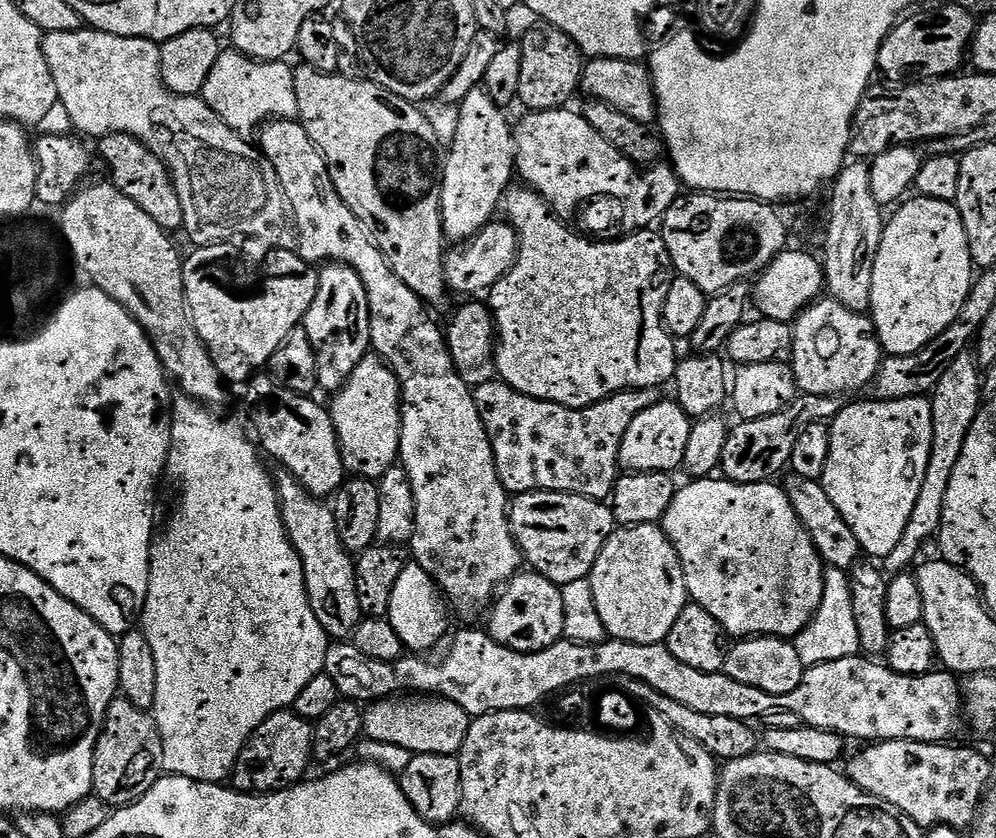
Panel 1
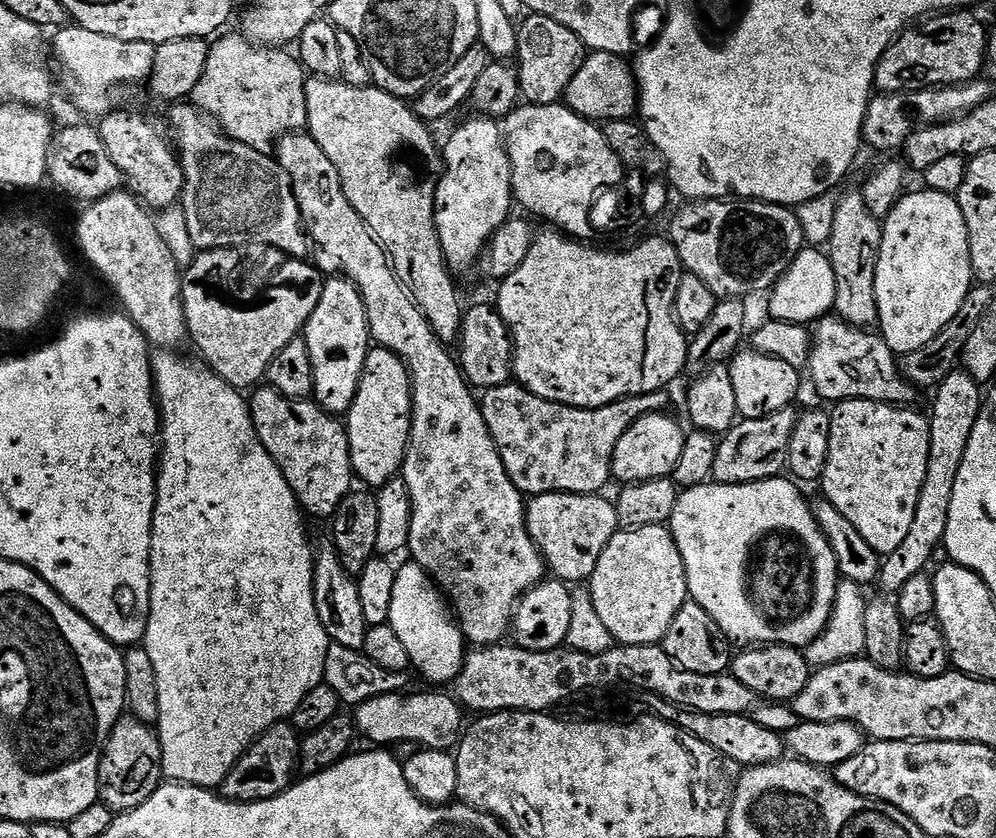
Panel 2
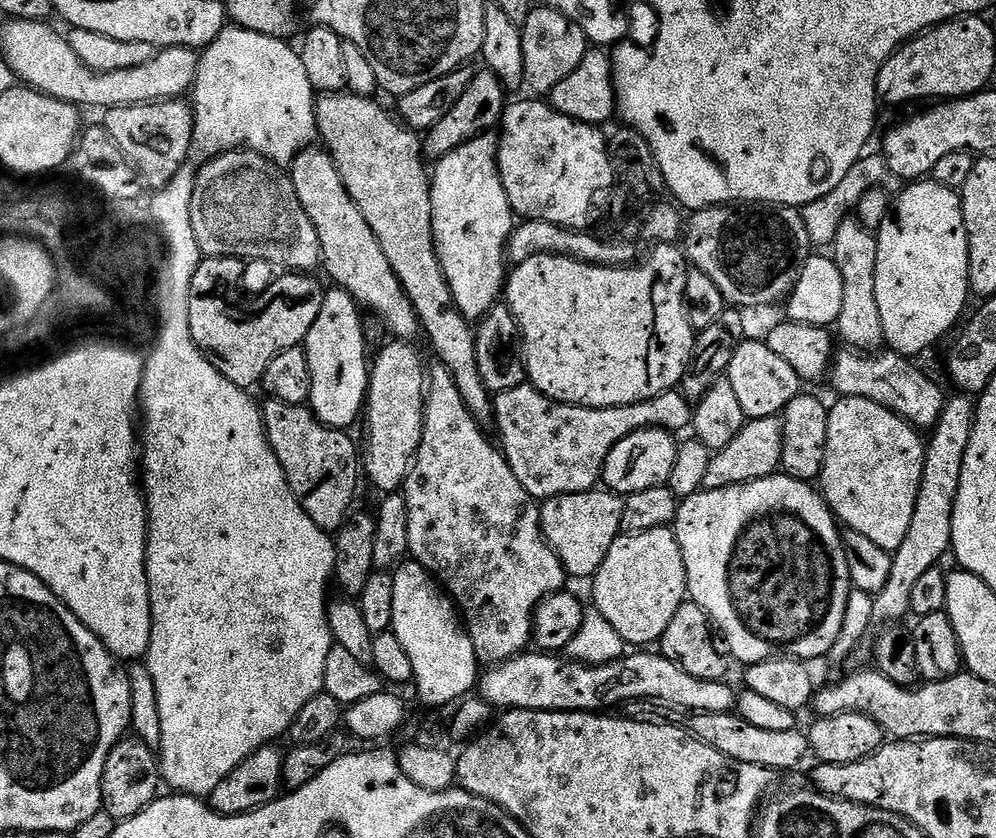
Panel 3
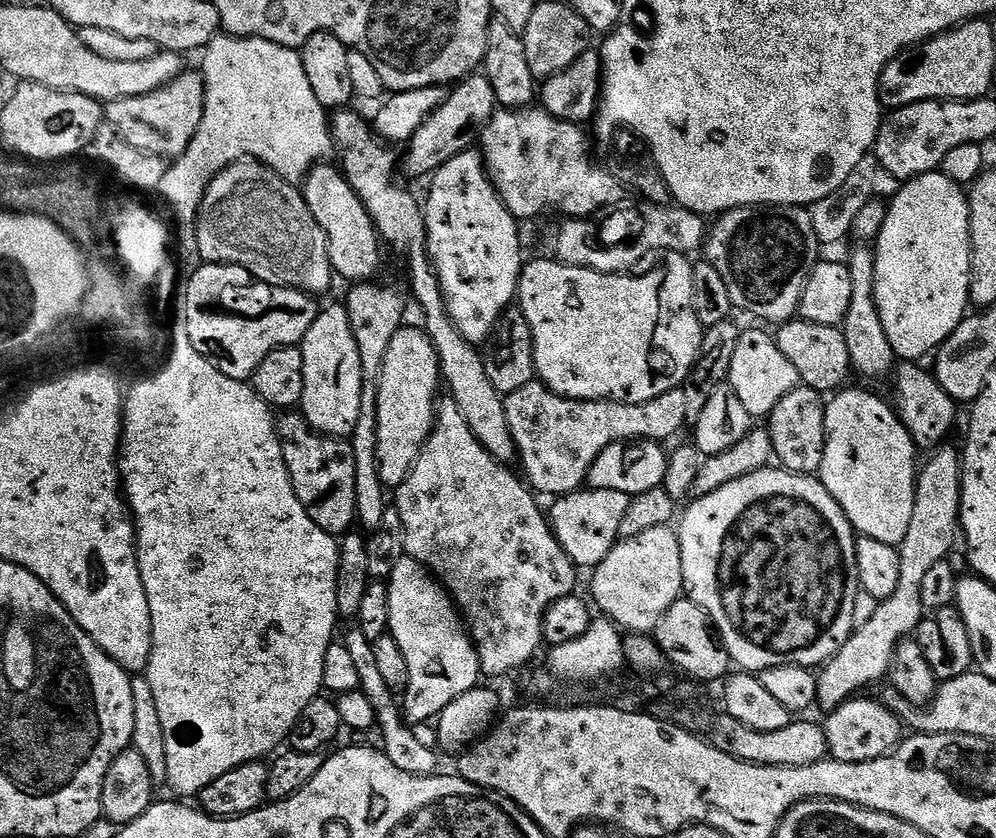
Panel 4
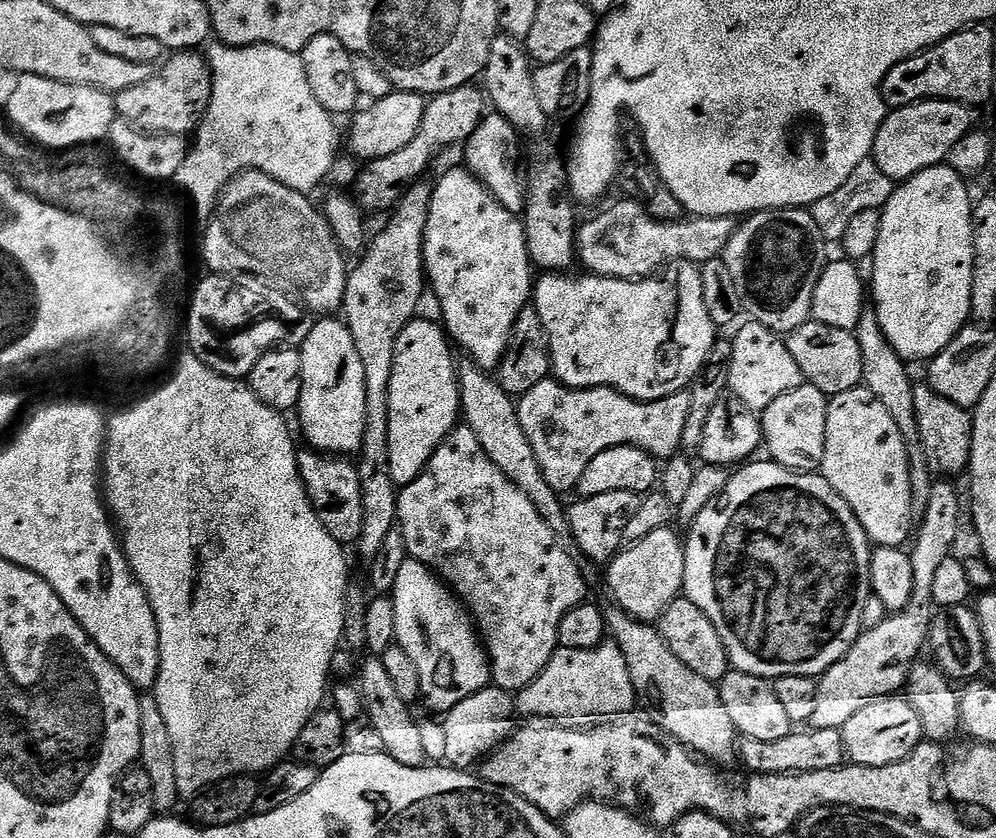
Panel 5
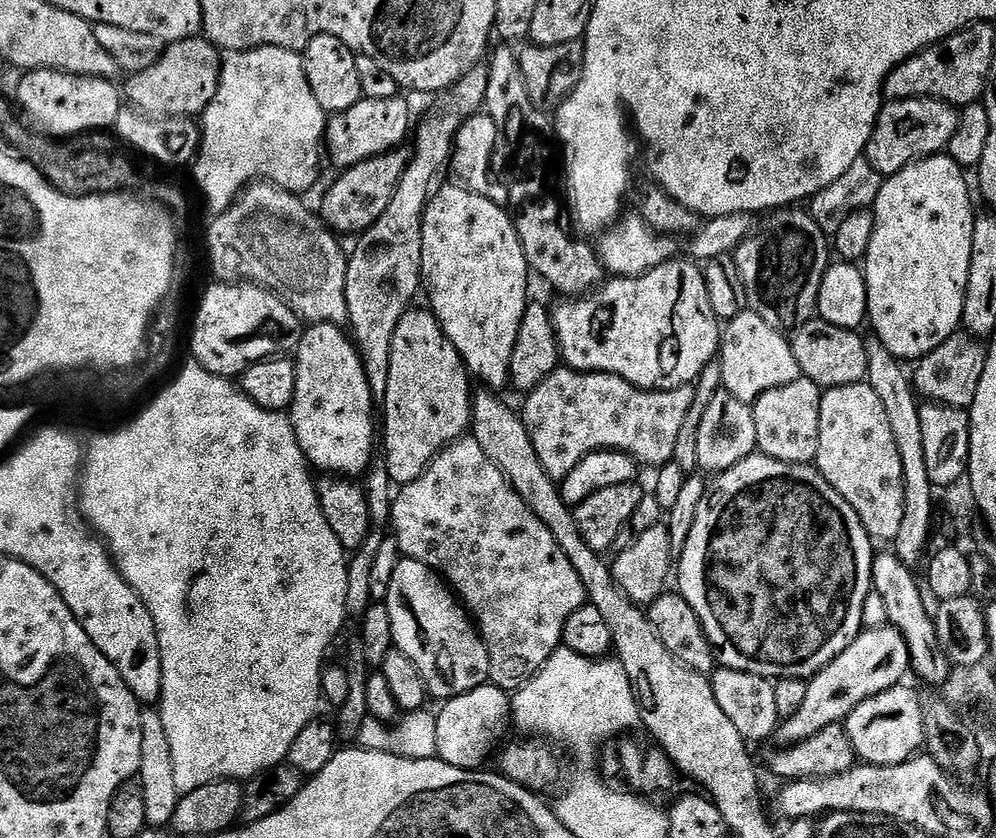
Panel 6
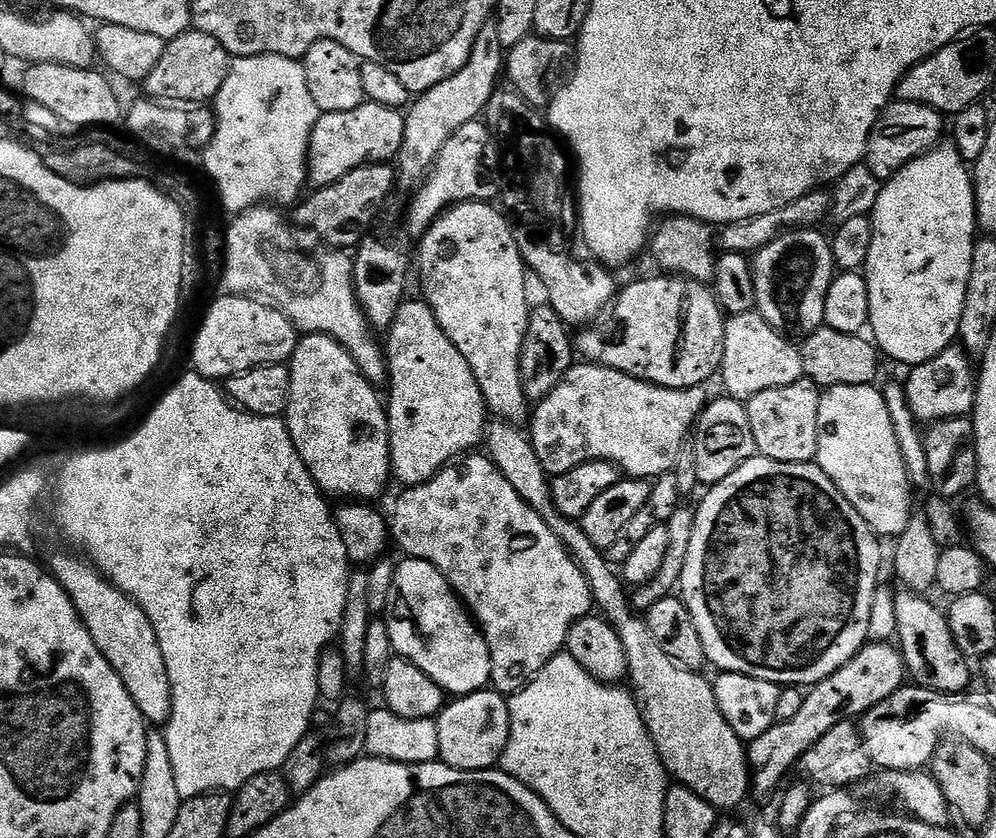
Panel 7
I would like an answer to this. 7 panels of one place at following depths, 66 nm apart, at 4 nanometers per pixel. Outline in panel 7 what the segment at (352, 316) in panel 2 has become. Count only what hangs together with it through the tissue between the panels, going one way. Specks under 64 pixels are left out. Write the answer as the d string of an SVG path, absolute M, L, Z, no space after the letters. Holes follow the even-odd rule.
M308 334L303 337L297 343L296 349L294 350L294 354L292 355L291 361L290 361L290 367L292 369L292 373L290 374L290 398L288 399L288 410L286 413L286 423L288 425L288 433L290 434L290 438L294 442L294 446L298 450L298 454L302 458L302 462L306 462L306 470L310 470L310 474L314 478L314 482L318 485L320 488L320 491L327 494L329 497L332 496L348 496L344 498L351 498L353 501L356 502L372 502L375 500L372 500L375 498L375 496L380 496L384 492L384 487L387 486L388 480L390 481L390 477L392 476L392 459L390 458L390 442L388 441L388 413L386 411L386 404L385 401L382 399L382 396L379 396L377 389L373 386L368 379L363 376L363 374L360 373L358 370L358 366L354 362L354 358L350 358L350 354L342 345L340 345L337 340L334 339L332 336L326 336L323 334Z

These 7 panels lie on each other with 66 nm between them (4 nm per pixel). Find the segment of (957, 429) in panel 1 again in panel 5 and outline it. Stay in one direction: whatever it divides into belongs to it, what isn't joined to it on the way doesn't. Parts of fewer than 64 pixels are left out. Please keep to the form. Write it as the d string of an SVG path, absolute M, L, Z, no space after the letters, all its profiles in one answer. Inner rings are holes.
M936 482L928 492L926 508L919 517L920 529L914 532L910 544L914 578L912 597L908 603L900 611L885 615L873 628L861 631L852 643L852 649L819 677L816 704L810 715L815 727L835 728L843 724L848 713L865 700L899 693L907 683L909 667L921 655L920 647L925 647L928 625L934 615L934 570L938 570L938 562L944 562L953 551L956 535L960 532L960 496L952 484L955 483Z

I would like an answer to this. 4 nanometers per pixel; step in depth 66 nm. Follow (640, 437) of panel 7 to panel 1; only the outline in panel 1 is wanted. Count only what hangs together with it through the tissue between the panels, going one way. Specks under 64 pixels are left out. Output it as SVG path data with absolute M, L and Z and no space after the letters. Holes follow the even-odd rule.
M499 378L486 382L482 386L478 386L474 389L474 395L476 405L478 406L478 414L486 426L486 434L490 438L490 446L494 450L494 462L498 470L498 478L509 494L519 494L522 492L569 492L575 496L585 496L591 500L603 501L607 501L609 497L611 497L612 485L616 483L622 438L626 434L626 430L630 430L630 422L634 422L634 418L638 418L638 414L642 414L642 410L650 410L650 406L659 404L662 399L660 388L632 388L629 392L619 392L613 396L608 396L602 402L592 404L588 408L567 408L566 406L555 404L549 400L530 398L526 394L514 390L509 384L505 384L504 381Z

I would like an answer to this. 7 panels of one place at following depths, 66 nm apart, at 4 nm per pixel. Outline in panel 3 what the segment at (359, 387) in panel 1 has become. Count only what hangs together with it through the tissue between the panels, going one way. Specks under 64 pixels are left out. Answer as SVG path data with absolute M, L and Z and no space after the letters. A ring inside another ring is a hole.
M399 338L391 341L370 364L366 407L362 425L368 431L368 441L362 444L362 472L380 494L400 492L424 429L424 393L426 391L426 363L416 353L415 343Z

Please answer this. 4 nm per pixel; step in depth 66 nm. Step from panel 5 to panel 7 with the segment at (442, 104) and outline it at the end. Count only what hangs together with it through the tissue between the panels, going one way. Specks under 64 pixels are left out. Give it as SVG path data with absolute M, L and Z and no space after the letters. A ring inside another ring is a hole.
M387 163L364 164L360 168L350 170L338 182L325 188L316 188L313 196L301 199L295 205L296 220L308 228L317 228L325 245L336 250L352 250L360 241L369 235L372 223L380 216L388 195L398 184L398 172L395 167Z

